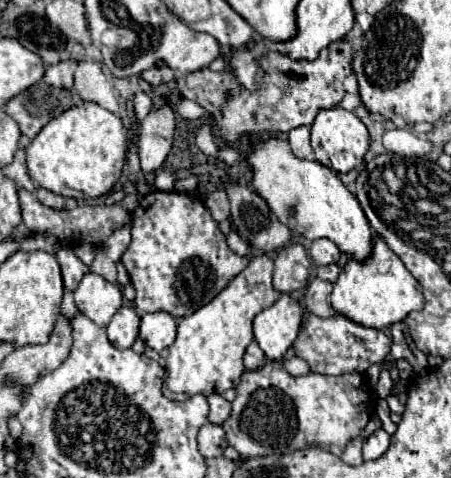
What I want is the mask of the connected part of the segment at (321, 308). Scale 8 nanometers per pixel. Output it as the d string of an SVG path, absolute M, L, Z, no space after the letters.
M313 278L307 286L307 292L305 292L305 304L307 304L307 310L321 316L321 318L329 318L331 314L335 314L333 306L329 304L329 294L333 290L333 284L331 282L325 282L325 280L319 280L319 278Z

